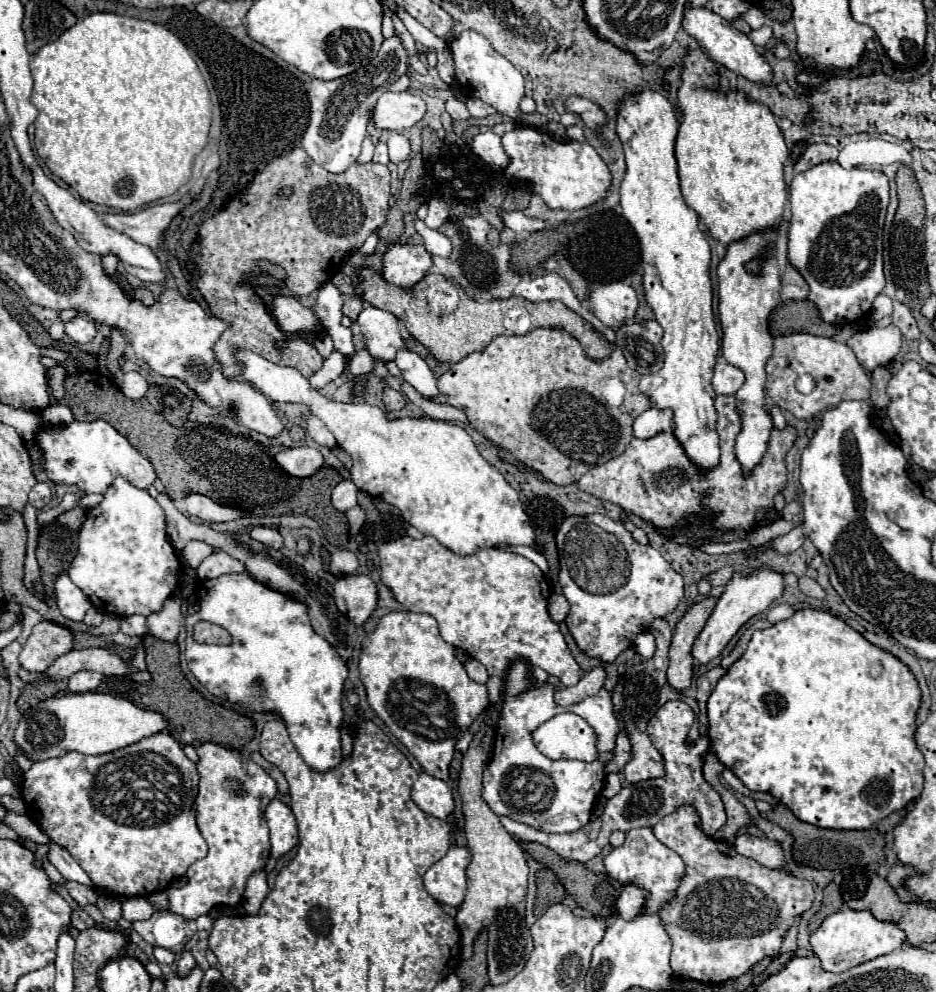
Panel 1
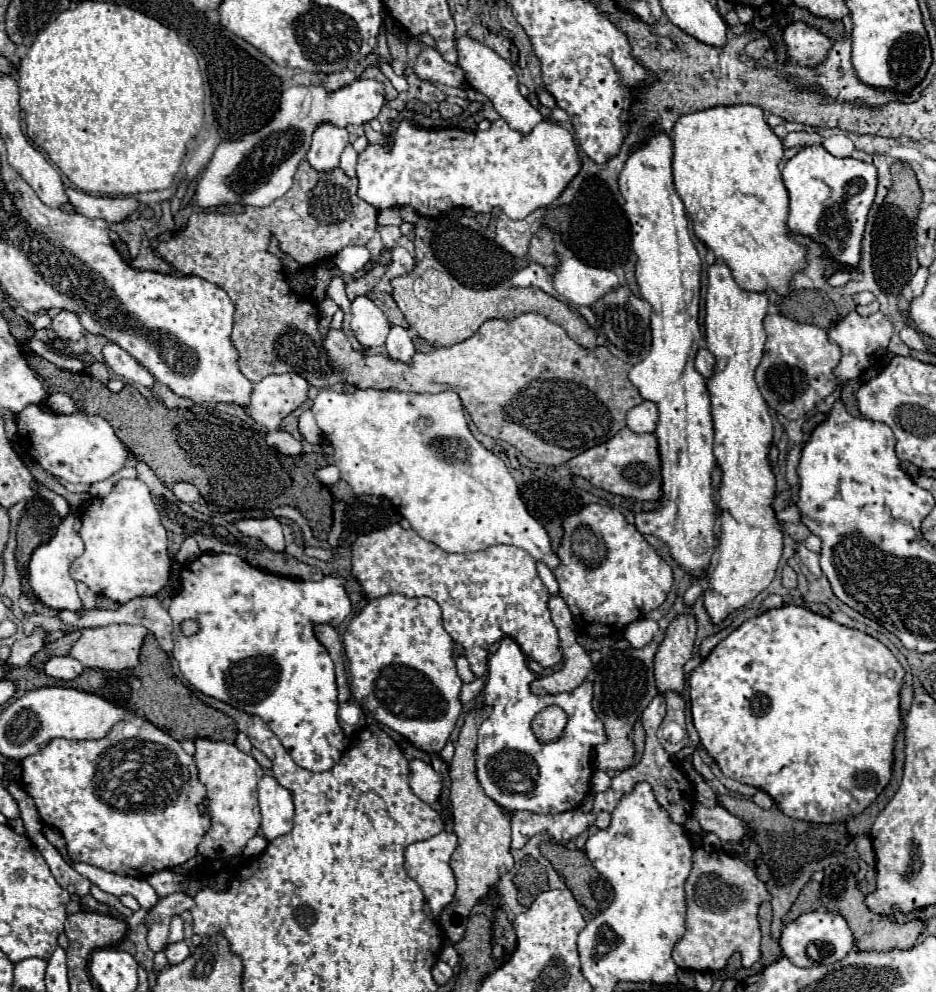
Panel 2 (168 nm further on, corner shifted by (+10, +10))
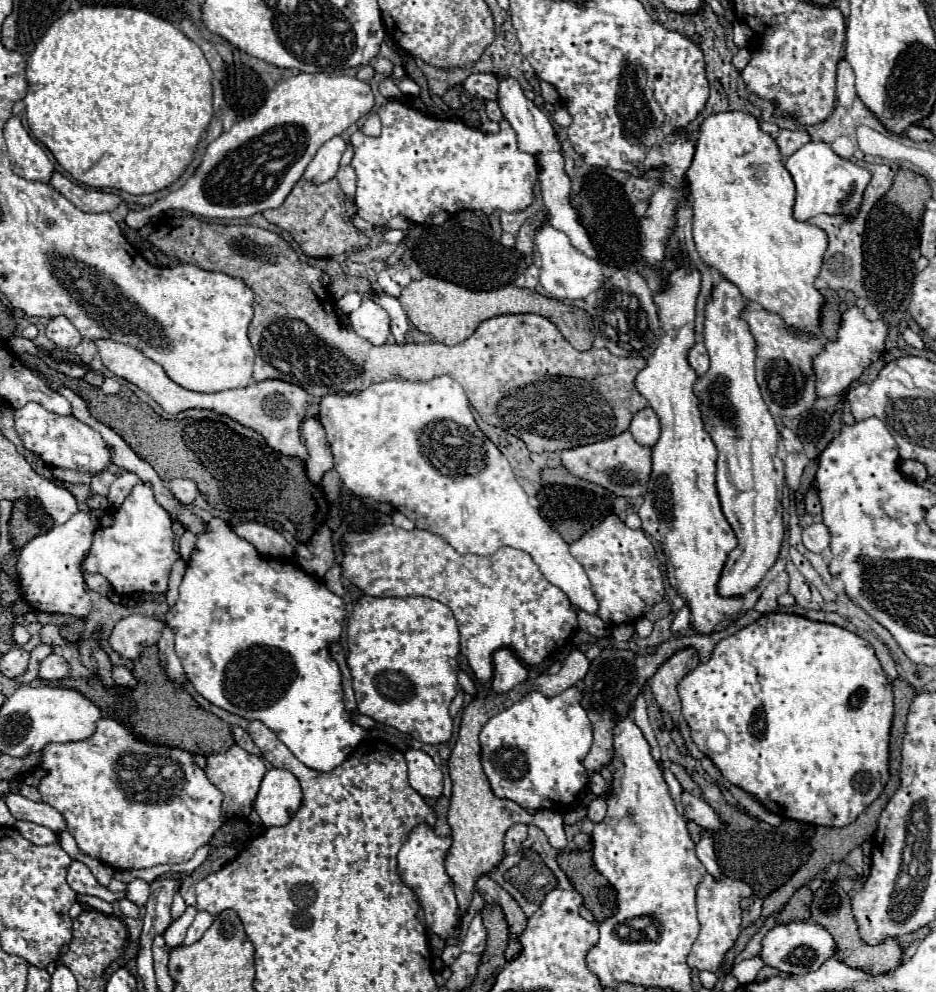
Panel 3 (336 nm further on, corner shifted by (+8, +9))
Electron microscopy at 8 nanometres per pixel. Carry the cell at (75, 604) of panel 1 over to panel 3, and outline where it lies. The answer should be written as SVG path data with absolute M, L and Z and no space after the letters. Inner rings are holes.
M77 511L67 523L53 527L51 531L31 539L17 559L17 571L21 579L21 597L37 611L63 613L75 617L87 617L91 611L91 599L85 591L83 573L79 571L81 559L91 549L91 537L95 523L89 513Z

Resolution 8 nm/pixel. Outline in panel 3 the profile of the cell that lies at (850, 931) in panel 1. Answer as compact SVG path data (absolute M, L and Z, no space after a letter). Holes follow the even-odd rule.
M793 921L787 925L775 925L763 939L761 959L765 965L777 967L783 973L809 973L817 971L825 961L837 955L835 937L815 921Z

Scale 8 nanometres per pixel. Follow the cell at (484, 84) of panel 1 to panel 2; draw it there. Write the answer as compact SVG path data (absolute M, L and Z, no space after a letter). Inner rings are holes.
M459 38L459 40L457 40L457 52L459 52L459 66L461 66L463 72L465 72L467 84L469 84L473 90L485 94L485 96L493 102L493 106L495 106L495 110L499 112L499 116L501 116L503 120L507 120L507 124L509 124L513 130L519 130L521 134L527 136L527 134L543 120L541 112L539 112L537 108L533 108L533 106L527 102L527 98L521 96L521 92L519 92L519 88L517 88L517 86L519 86L517 74L515 74L513 66L511 66L509 62L505 62L497 52L493 52L493 50L487 48L485 44L479 44L479 42L473 40L473 38Z

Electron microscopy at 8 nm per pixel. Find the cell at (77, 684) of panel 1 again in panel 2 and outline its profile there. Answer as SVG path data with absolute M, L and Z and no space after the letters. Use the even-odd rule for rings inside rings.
M53 656L43 666L45 674L59 680L75 680L83 672L83 664L71 656Z

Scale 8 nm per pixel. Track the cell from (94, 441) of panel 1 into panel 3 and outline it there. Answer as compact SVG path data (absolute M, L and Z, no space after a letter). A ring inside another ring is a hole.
M27 403L15 411L15 429L25 449L39 455L49 467L65 467L81 473L99 475L111 465L111 449L103 437L73 415L57 415L37 403Z

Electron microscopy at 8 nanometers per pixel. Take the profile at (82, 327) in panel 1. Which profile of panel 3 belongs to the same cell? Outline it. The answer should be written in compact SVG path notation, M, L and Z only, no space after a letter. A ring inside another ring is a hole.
M63 315L51 319L51 323L47 325L47 337L49 337L55 345L59 345L59 347L63 347L63 349L75 347L75 345L81 343L79 331L77 331L77 329L73 327L73 323L71 323L67 317L63 317Z

